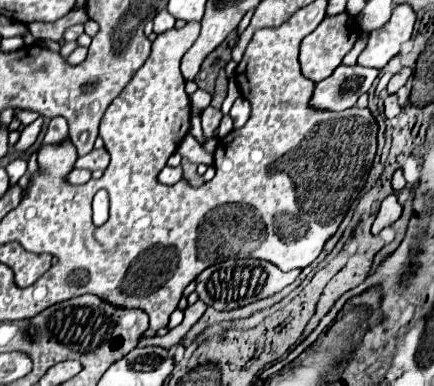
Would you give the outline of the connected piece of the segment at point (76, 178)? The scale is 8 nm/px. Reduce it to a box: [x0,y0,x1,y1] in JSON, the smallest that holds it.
[66,169,90,185]

